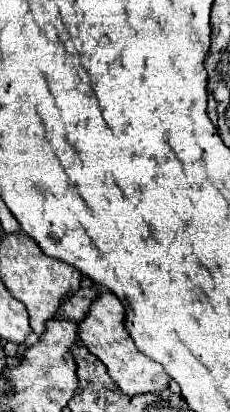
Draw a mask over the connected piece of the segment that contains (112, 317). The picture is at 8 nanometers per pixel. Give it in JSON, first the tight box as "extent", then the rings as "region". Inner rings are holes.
{"extent":[79,291,171,395],"region":[[[101,291],[91,305],[89,313],[85,319],[79,323],[79,339],[81,343],[105,363],[107,373],[115,381],[115,385],[125,393],[125,395],[137,395],[137,393],[149,393],[149,391],[161,391],[169,387],[171,377],[161,369],[159,363],[151,361],[131,341],[131,337],[125,331],[123,325],[123,305],[121,301],[111,293],[111,291]]]}

